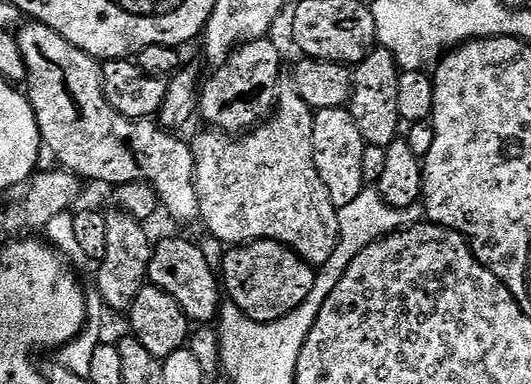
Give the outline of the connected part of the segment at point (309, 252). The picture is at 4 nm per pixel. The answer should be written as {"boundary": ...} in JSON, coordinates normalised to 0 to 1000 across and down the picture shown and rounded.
{"boundary":[[[550,234],[531,237],[522,253],[522,268],[510,299],[497,318],[484,326],[482,333],[446,352],[433,352],[429,344],[411,344],[407,339],[384,339],[373,349],[365,365],[360,365],[363,388],[363,411],[367,422],[367,448],[363,471],[371,487],[371,513],[375,516],[375,565],[377,581],[386,581],[386,594],[409,625],[418,625],[424,641],[444,641],[450,635],[473,635],[478,625],[516,625],[527,635],[539,635],[556,661],[571,669],[578,685],[591,693],[603,693],[623,672],[625,654],[631,651],[635,622],[638,620],[638,568],[635,565],[635,542],[623,526],[623,505],[616,484],[608,484],[608,464],[601,464],[601,443],[593,432],[593,391],[589,388],[589,294],[591,284],[563,255],[563,245]]]}

